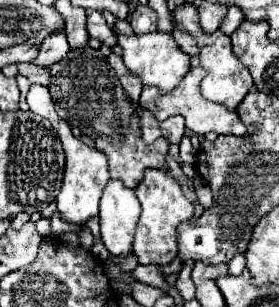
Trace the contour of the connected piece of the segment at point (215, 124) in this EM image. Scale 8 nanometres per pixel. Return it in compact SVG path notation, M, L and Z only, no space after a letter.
M192 67L184 79L168 93L168 95L160 95L156 91L156 87L144 87L142 89L142 95L140 95L140 107L142 109L148 109L154 113L154 117L158 121L164 121L172 115L182 115L186 119L186 127L190 131L194 131L196 135L206 135L208 131L216 131L220 135L238 135L238 137L246 137L248 135L248 129L246 125L240 121L238 113L236 111L228 111L224 109L224 105L218 105L218 103L212 103L208 99L204 99L200 95L200 79L206 75L206 71L202 67Z

